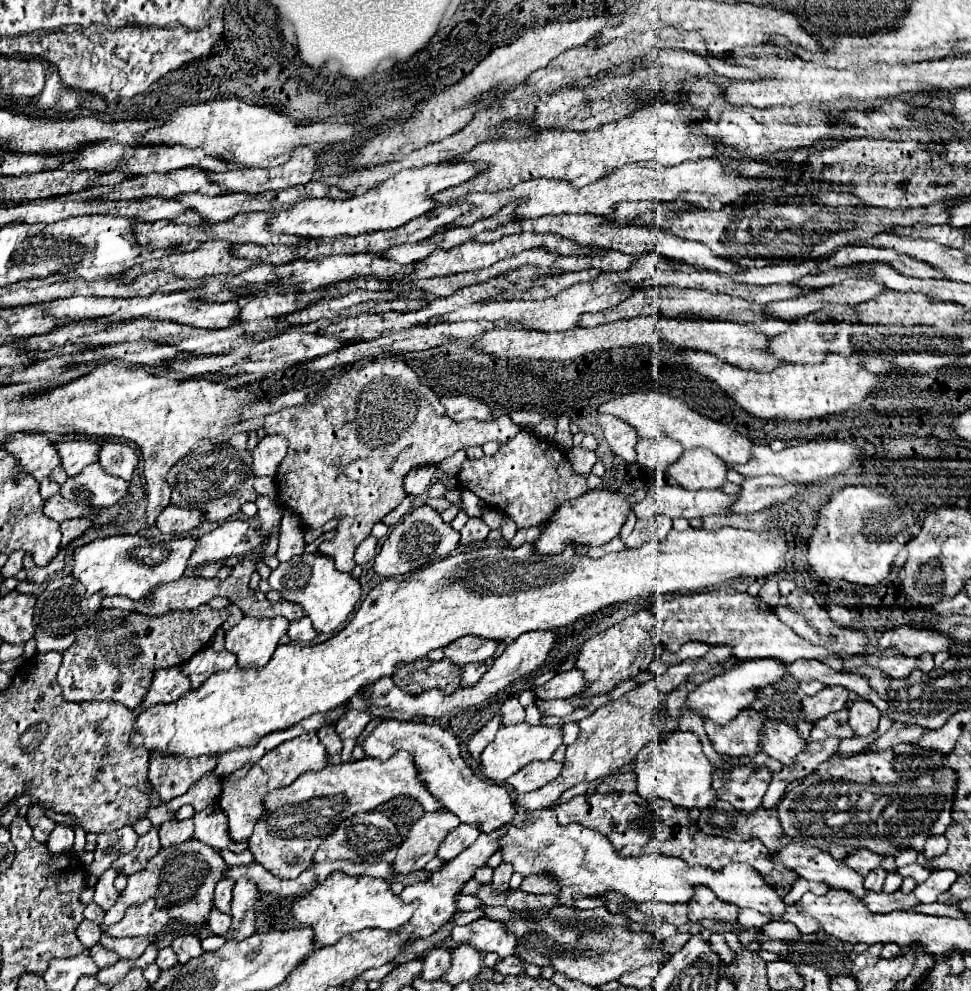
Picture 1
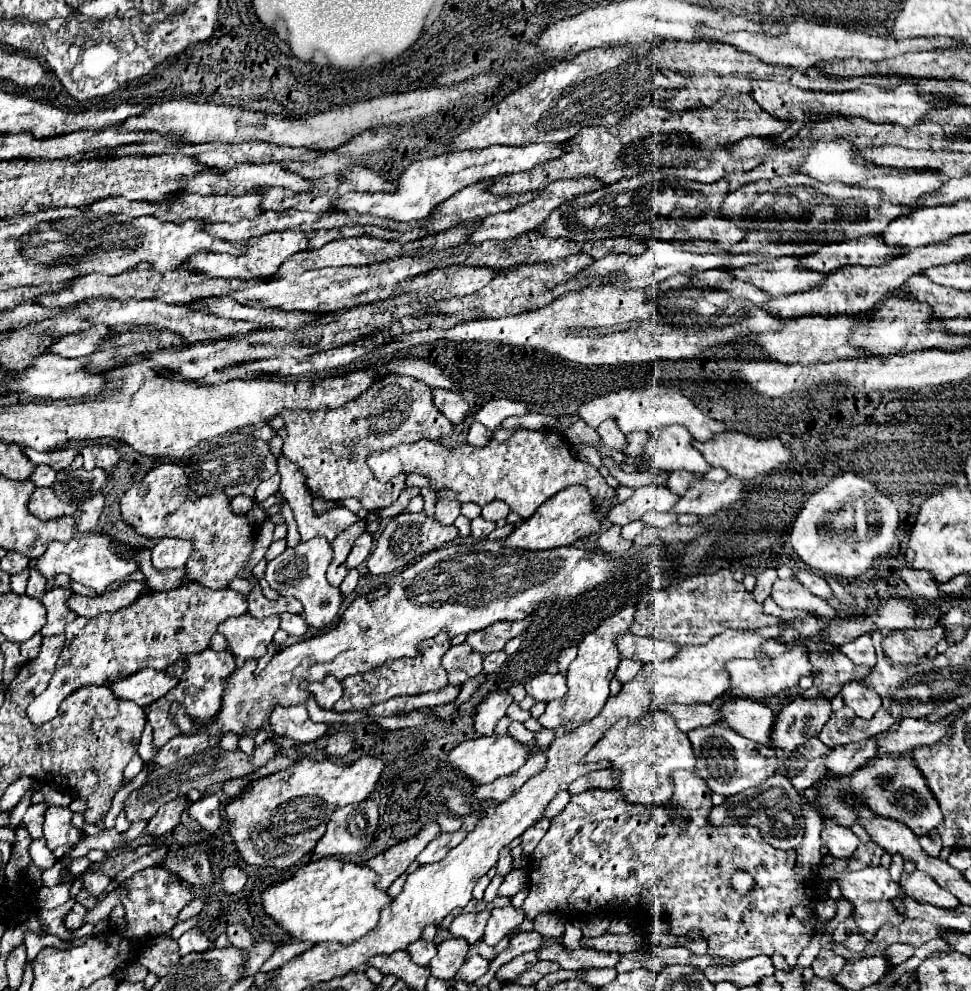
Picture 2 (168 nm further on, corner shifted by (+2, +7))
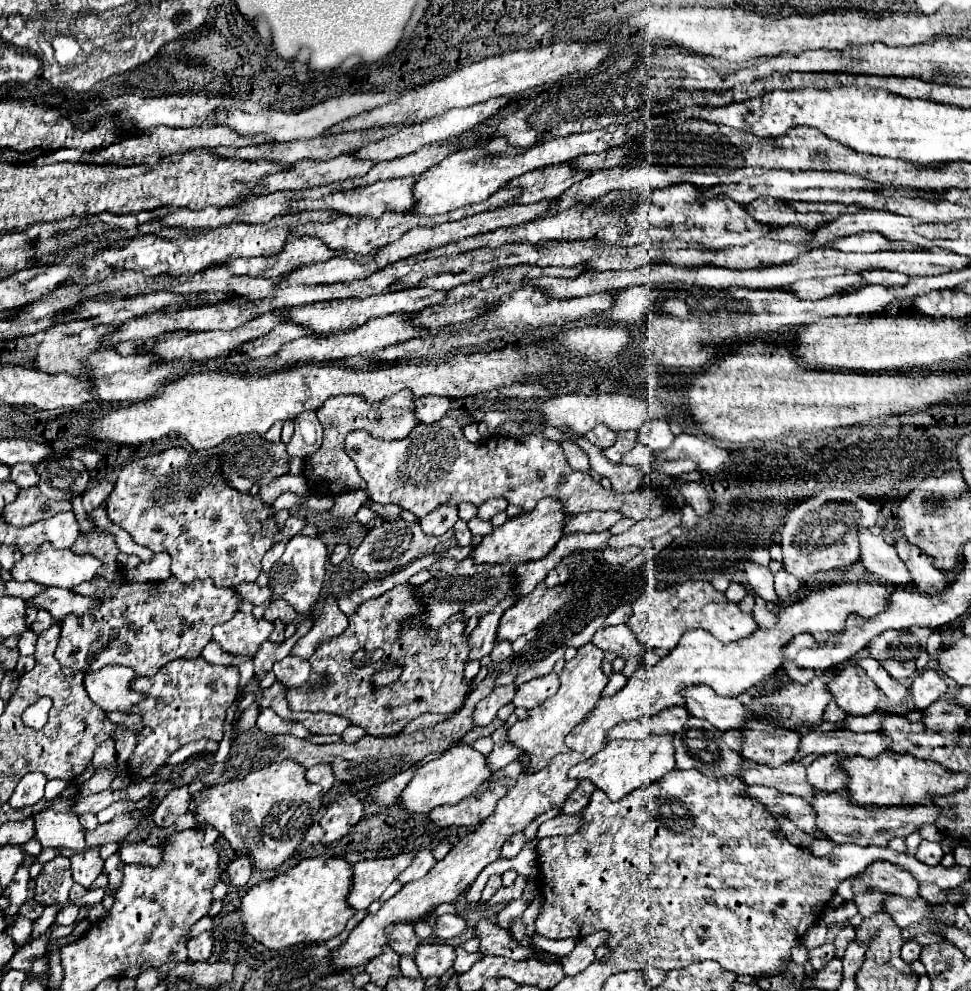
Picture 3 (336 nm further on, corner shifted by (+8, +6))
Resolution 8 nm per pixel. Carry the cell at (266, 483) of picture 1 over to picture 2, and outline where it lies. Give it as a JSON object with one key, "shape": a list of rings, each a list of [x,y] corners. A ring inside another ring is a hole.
{"shape":[[[276,473],[276,475],[272,475],[268,481],[262,481],[262,483],[258,485],[258,489],[256,489],[256,493],[254,493],[254,499],[256,499],[258,503],[262,503],[262,501],[266,501],[270,495],[274,495],[278,489],[280,489],[280,475]]]}

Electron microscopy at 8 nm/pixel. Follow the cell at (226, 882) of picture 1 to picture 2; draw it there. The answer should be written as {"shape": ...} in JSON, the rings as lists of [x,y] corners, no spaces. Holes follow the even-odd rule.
{"shape":[[[234,865],[234,867],[226,867],[226,869],[224,869],[220,881],[222,881],[222,889],[224,889],[226,893],[238,893],[238,891],[246,885],[248,875],[246,875],[240,867]]]}

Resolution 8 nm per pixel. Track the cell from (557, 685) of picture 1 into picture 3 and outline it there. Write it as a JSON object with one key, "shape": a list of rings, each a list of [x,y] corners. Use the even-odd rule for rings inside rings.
{"shape":[[[548,674],[542,678],[534,678],[528,680],[524,684],[518,686],[516,696],[514,696],[514,706],[522,706],[522,708],[536,708],[540,706],[544,700],[548,700],[550,696],[554,696],[558,692],[560,680],[556,674]]]}

